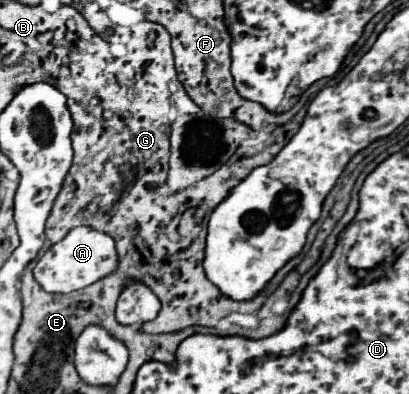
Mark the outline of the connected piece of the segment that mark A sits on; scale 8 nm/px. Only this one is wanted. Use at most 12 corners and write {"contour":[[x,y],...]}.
{"contour":[[74,227],[36,263],[48,293],[84,289],[118,269],[115,241]]}

